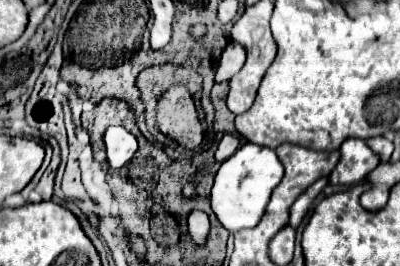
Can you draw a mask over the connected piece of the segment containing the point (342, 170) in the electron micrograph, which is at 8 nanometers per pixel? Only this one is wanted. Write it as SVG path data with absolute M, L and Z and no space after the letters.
M349 138L341 144L341 160L335 166L335 170L329 176L331 184L355 184L361 178L365 178L373 168L377 168L379 158L375 152L371 154L371 148L361 138Z

